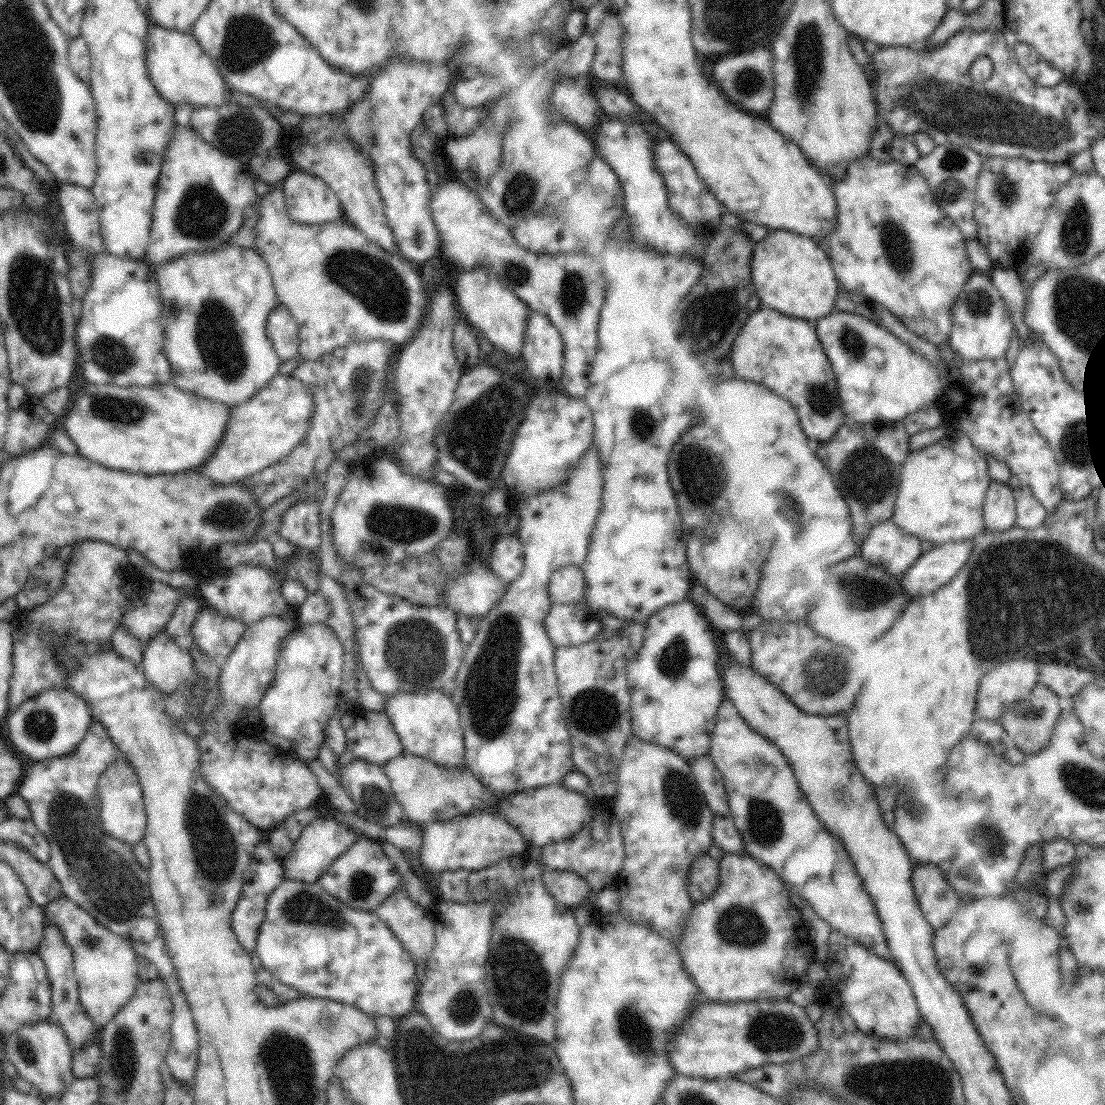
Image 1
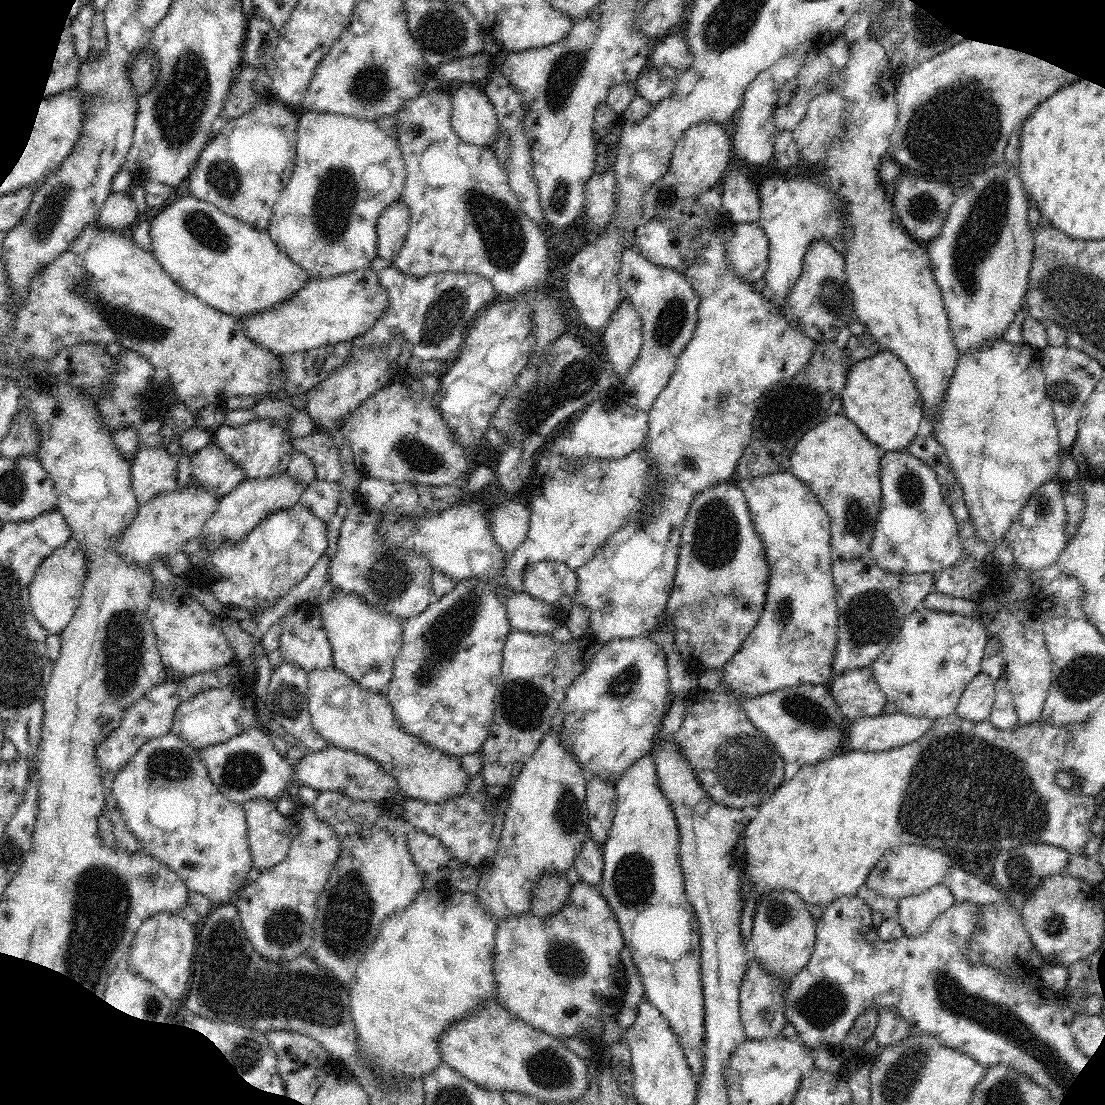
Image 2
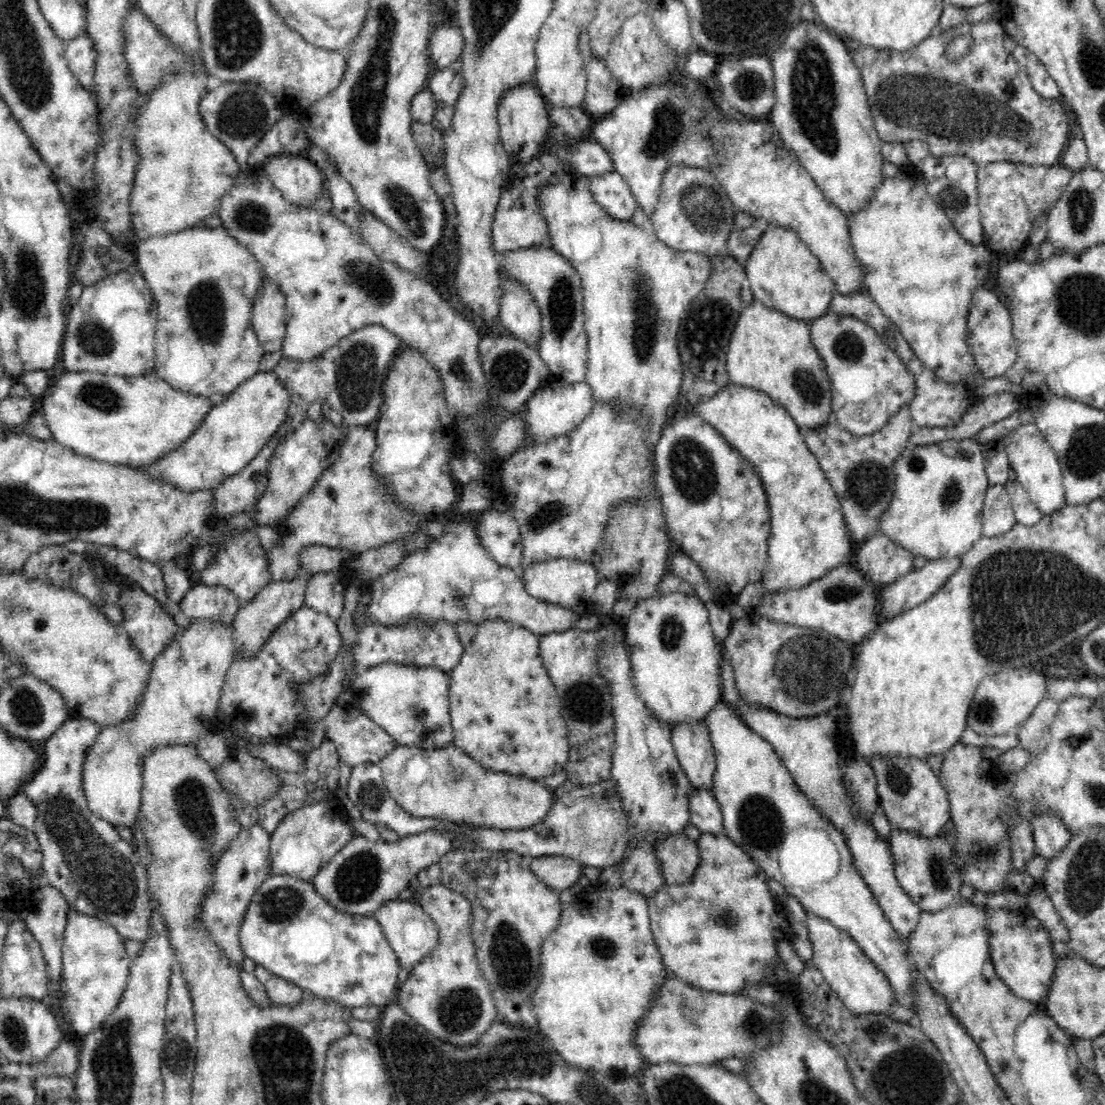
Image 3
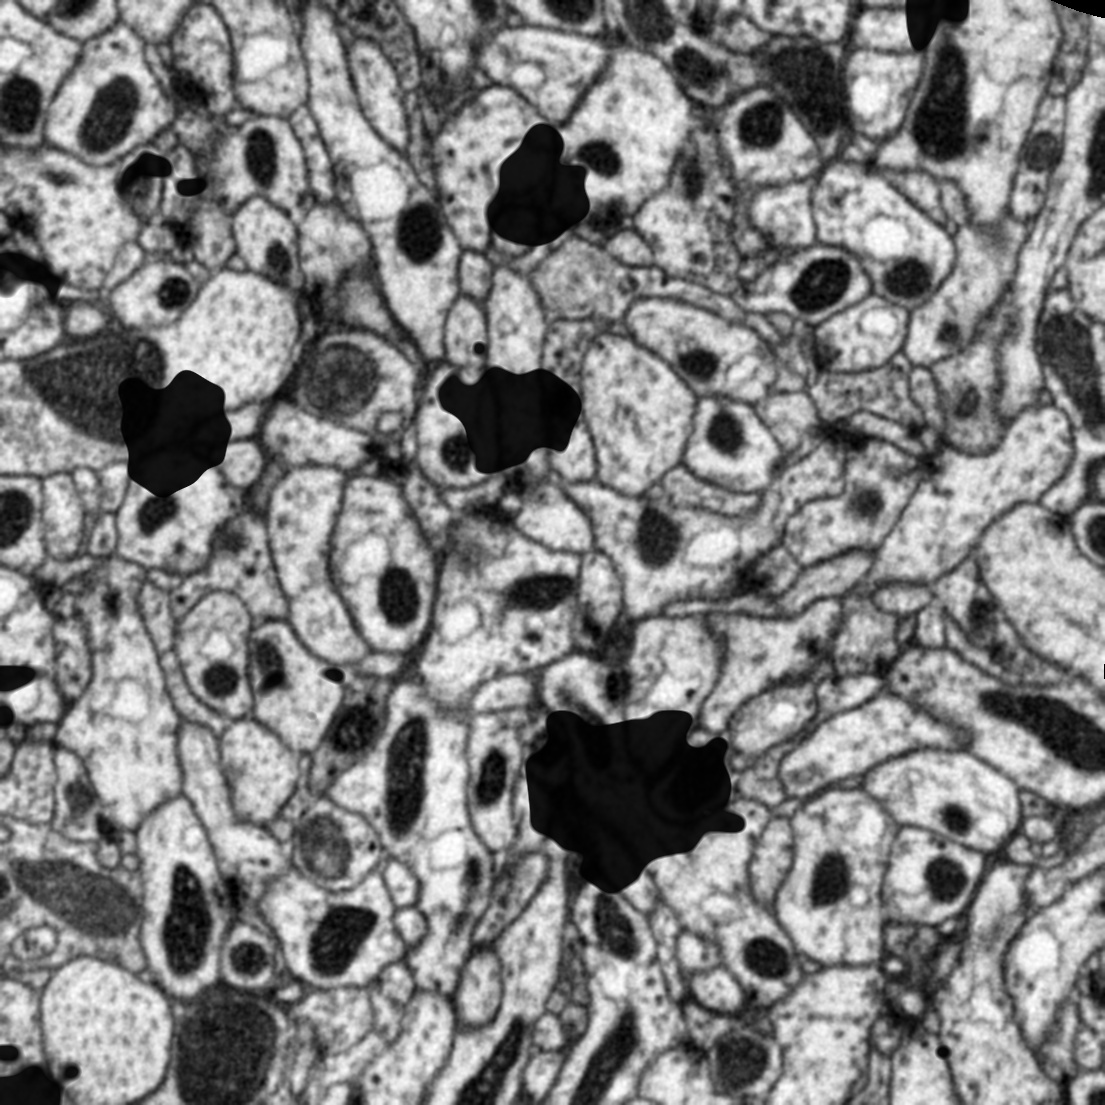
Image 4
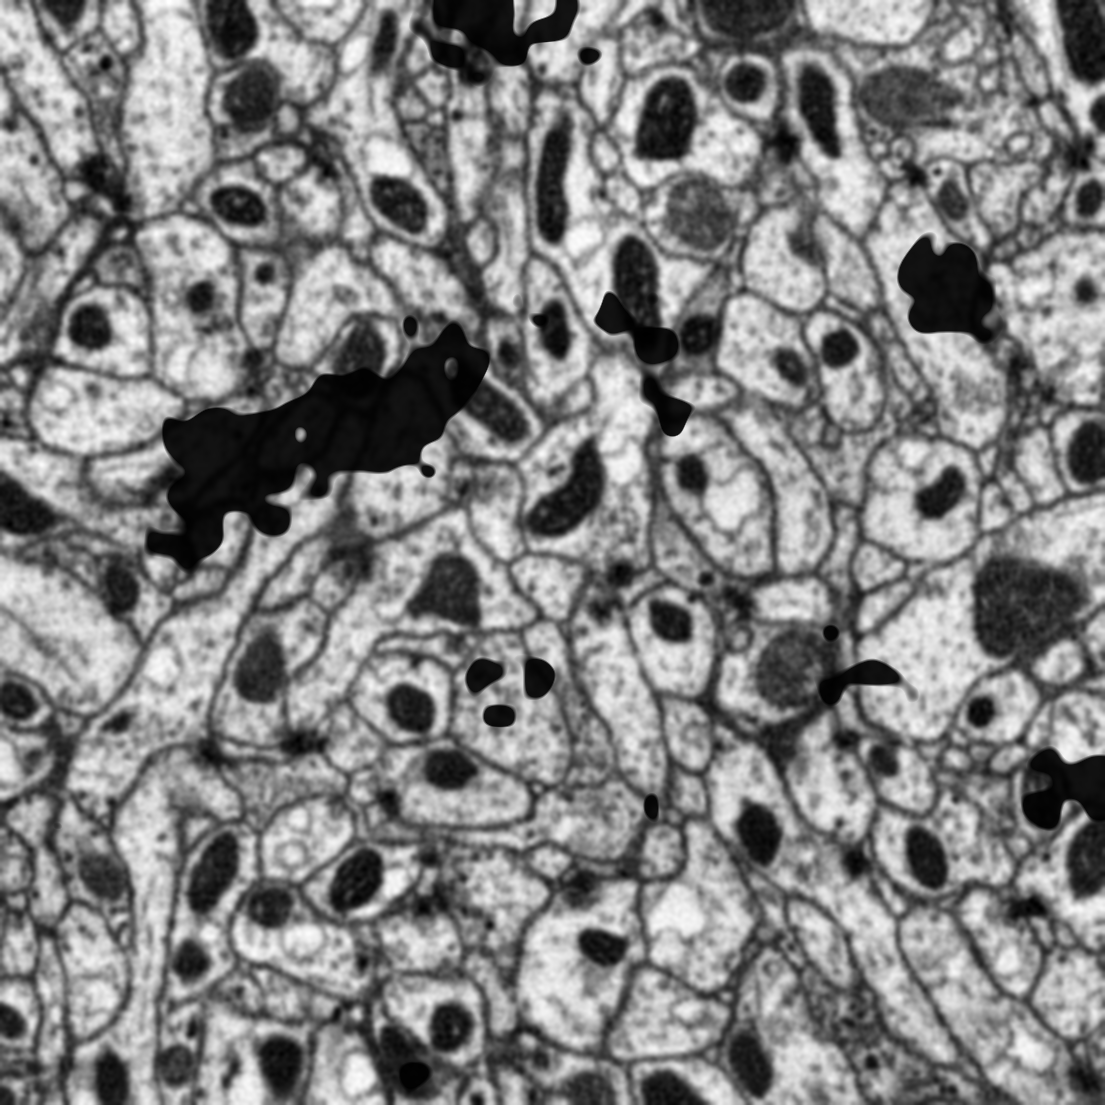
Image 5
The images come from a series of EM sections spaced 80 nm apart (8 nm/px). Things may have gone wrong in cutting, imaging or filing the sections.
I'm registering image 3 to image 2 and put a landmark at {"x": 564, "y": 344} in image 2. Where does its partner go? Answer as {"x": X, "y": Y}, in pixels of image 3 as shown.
{"x": 478, "y": 358}

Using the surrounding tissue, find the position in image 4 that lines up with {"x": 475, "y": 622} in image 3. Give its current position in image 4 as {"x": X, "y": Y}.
{"x": 645, "y": 504}

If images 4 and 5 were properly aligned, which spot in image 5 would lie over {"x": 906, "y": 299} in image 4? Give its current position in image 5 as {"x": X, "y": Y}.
{"x": 272, "y": 885}

